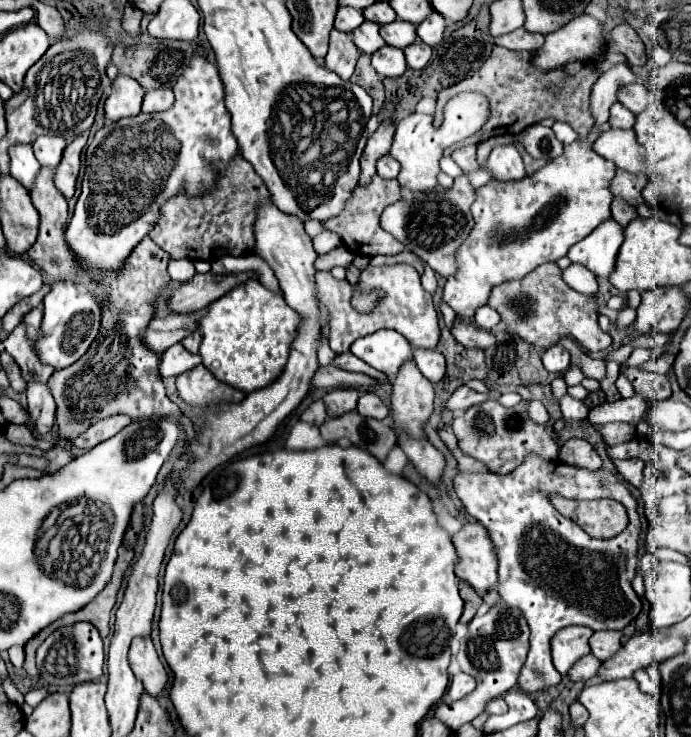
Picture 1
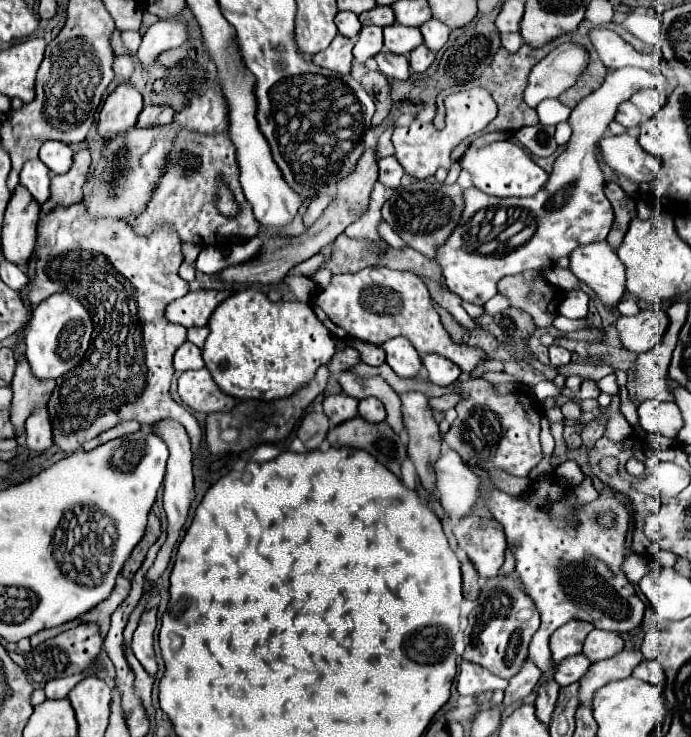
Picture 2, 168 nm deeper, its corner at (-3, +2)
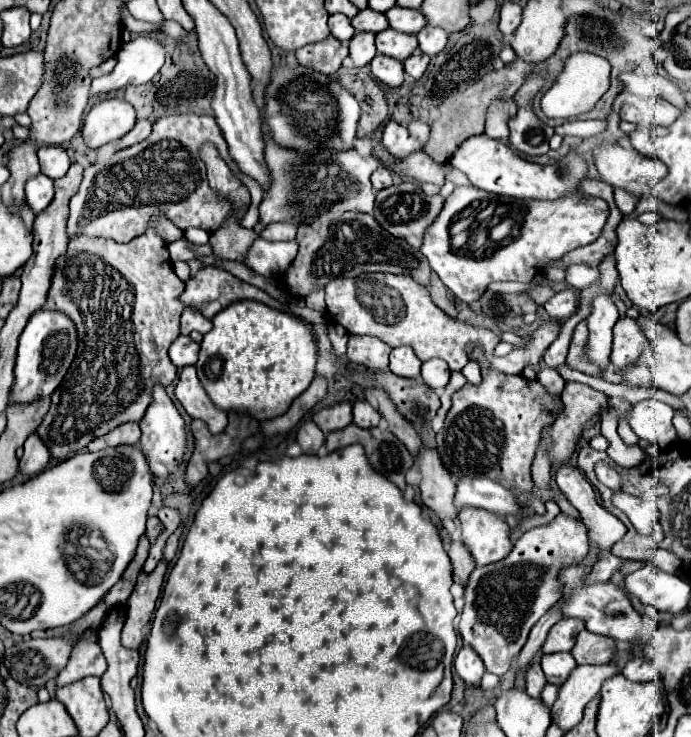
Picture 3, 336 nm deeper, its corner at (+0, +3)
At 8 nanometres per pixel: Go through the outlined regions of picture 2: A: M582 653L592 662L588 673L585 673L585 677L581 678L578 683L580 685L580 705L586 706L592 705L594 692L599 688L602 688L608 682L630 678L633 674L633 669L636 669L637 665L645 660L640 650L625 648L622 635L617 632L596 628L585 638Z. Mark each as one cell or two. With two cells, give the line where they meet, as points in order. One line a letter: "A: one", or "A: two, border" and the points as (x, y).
A: two, border (624, 648), (611, 657), (592, 663)

